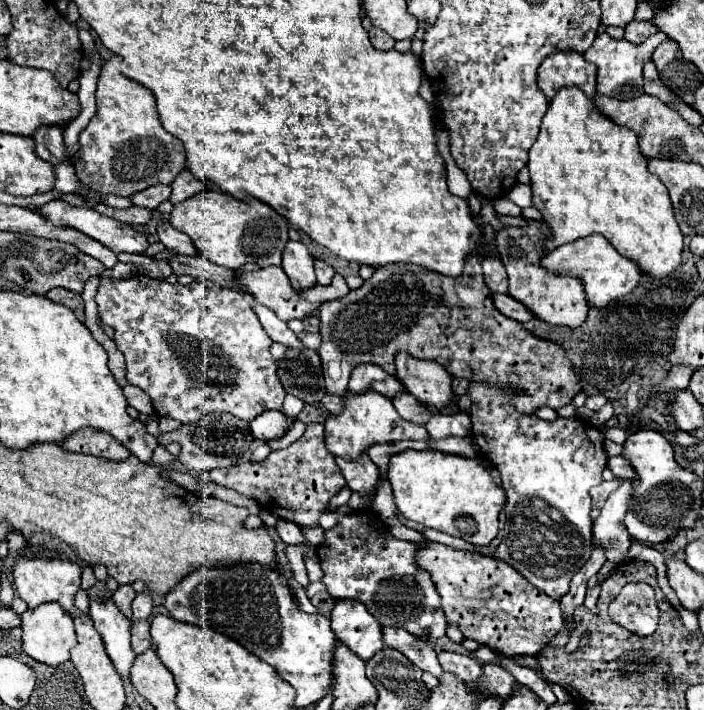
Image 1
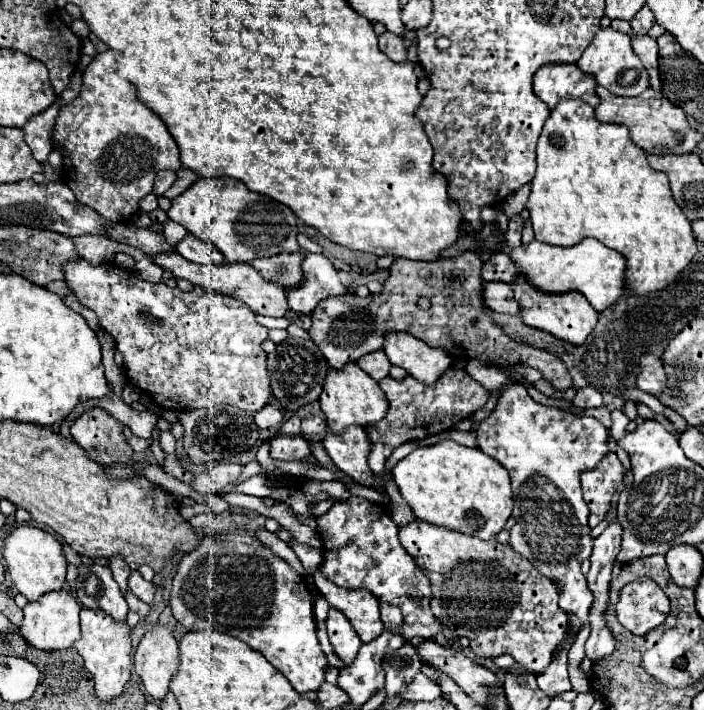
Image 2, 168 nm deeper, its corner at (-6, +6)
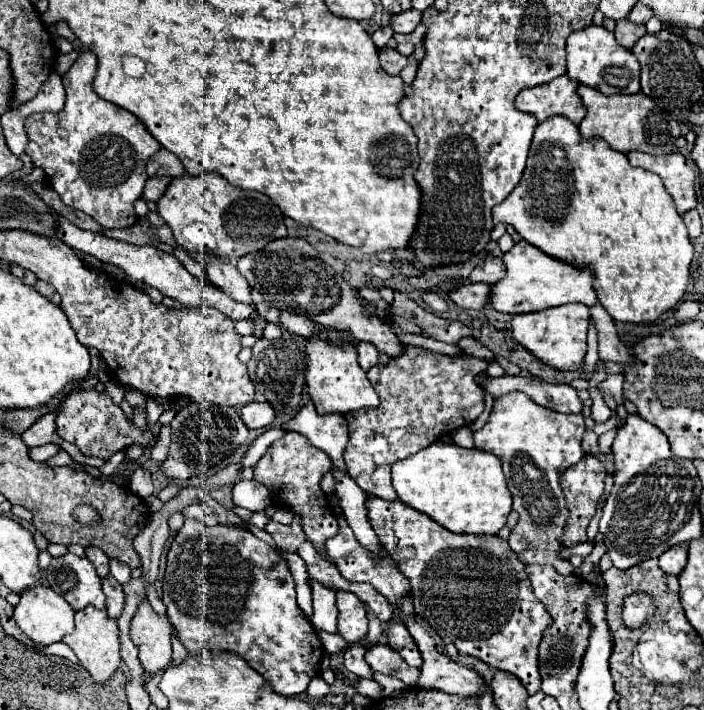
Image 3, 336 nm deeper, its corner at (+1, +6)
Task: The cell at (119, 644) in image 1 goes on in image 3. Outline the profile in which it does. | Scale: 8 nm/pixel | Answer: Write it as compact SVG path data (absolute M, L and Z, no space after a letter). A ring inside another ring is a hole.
M70 552L64 556L54 556L50 566L44 570L44 578L48 586L64 596L74 610L80 610L88 604L104 608L100 576L96 576L96 570L88 558L80 558Z

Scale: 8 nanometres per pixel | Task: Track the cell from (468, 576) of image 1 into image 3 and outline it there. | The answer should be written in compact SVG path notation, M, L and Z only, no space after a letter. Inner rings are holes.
M368 496L366 510L380 544L396 562L398 570L410 580L412 586L410 596L414 600L416 614L422 620L426 620L446 644L452 642L458 648L458 652L470 654L474 658L480 658L492 668L514 674L526 686L528 694L536 694L540 690L536 648L540 644L540 632L548 628L552 618L548 616L544 604L536 600L528 584L524 564L516 556L516 552L512 552L508 540L502 540L500 536L452 534L450 530L434 522L430 516L424 516L422 512L406 506L400 500L386 502L382 498Z

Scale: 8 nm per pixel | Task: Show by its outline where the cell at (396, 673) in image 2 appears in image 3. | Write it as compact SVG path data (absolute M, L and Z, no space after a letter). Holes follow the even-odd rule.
M386 644L370 646L364 658L372 670L384 672L384 674L398 676L398 672L404 672L408 668L408 664L404 664L404 660L400 660L400 656L396 656L396 652L392 652L392 648L388 648Z

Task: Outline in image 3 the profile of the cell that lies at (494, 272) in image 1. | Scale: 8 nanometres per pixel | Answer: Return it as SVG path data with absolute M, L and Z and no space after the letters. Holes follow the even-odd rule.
M484 256L480 264L472 270L470 282L484 282L484 284L496 284L506 274L506 266L500 258Z

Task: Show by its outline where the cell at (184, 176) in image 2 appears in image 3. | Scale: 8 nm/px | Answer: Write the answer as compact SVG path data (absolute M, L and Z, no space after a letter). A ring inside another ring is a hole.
M148 178L148 182L146 182L146 186L144 186L144 194L142 194L142 198L144 200L160 200L160 196L164 194L164 190L166 190L166 186L170 184L170 180L172 178Z

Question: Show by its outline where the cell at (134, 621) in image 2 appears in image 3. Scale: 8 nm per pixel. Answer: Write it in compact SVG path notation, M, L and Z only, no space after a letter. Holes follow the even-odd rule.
M112 576L102 578L102 592L106 596L108 616L118 618L122 614L122 610L124 610L124 592L122 592L120 582L116 578L112 578Z

